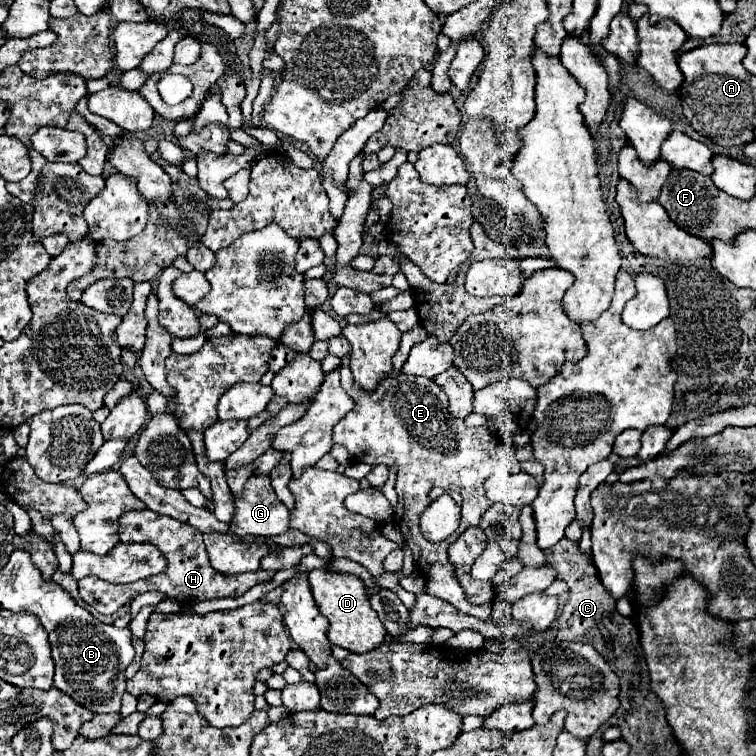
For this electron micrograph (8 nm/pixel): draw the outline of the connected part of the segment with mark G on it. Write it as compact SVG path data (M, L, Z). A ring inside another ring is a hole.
M250 476L244 494L234 498L236 516L230 522L238 536L278 536L288 530L290 510L276 498L268 476Z

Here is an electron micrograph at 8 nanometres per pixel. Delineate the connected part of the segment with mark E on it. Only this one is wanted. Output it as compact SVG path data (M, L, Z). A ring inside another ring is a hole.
M348 366L340 368L344 390L354 398L356 406L334 428L334 442L346 446L352 462L390 464L396 466L396 494L398 506L394 522L404 534L406 546L412 550L416 572L426 580L426 592L456 606L460 612L490 618L491 604L474 604L466 598L464 588L456 578L456 570L448 560L448 546L470 526L478 526L482 514L492 506L484 496L482 482L496 466L496 450L504 444L488 428L468 428L448 410L444 390L430 378L398 374L384 378L374 392L364 392L354 386ZM434 486L456 490L462 494L462 520L458 530L442 544L432 544L420 534L420 512L428 506L428 492Z

